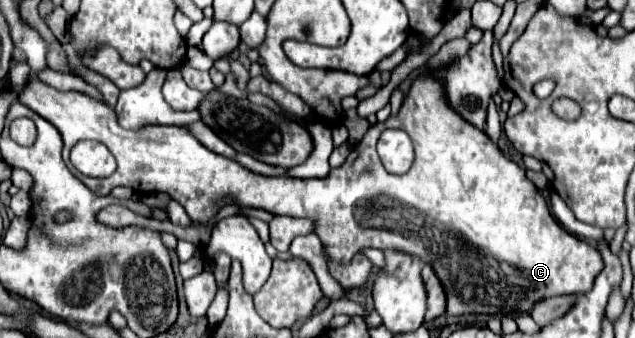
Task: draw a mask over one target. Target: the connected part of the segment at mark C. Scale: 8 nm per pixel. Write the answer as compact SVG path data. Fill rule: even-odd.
M420 75L406 95L402 109L396 117L388 117L384 123L378 123L368 129L364 139L352 149L344 165L330 169L326 177L320 179L290 179L290 177L264 177L256 175L234 159L222 157L206 149L188 127L168 127L168 125L146 125L138 131L130 131L118 125L114 109L106 103L98 103L96 99L76 93L76 91L58 91L44 85L38 79L30 79L30 83L20 91L20 101L30 107L34 113L50 121L64 139L64 163L70 171L92 191L98 195L108 195L110 189L124 185L134 189L136 193L168 193L174 201L178 201L192 221L208 221L216 209L214 201L226 193L238 197L238 203L244 207L266 209L274 215L288 217L306 217L314 223L314 233L328 247L328 253L342 263L348 263L358 249L390 249L398 253L414 255L416 259L428 263L436 277L440 279L446 291L446 315L516 315L530 313L534 303L554 297L554 295L580 295L588 293L594 285L596 275L604 269L604 261L594 245L588 241L580 241L576 235L568 233L562 225L558 225L548 209L546 199L536 189L534 183L526 177L526 171L518 167L512 159L504 157L498 147L488 139L488 135L470 123L462 121L448 105L442 95L442 83L438 79L430 79L430 75ZM388 129L404 129L412 141L416 159L408 173L392 175L384 169L382 161L376 153L378 135ZM96 139L104 143L114 155L118 167L110 177L94 179L86 177L70 165L68 153L72 141Z

